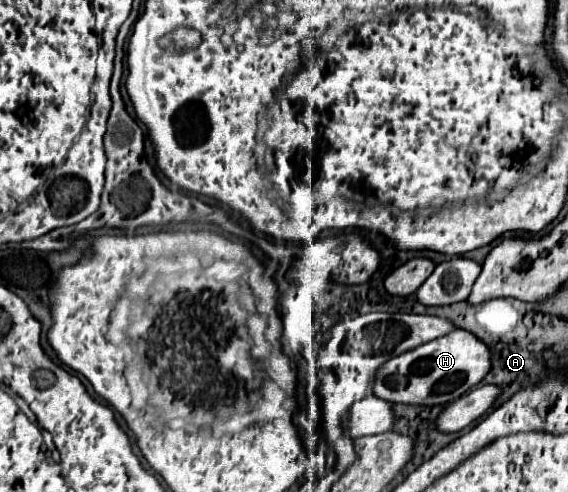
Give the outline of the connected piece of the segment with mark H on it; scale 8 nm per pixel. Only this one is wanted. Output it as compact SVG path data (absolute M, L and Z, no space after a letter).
M453 329L441 339L429 341L389 359L389 363L383 363L373 379L373 395L389 403L425 407L447 405L475 387L489 371L489 365L489 349L485 343L477 341L477 337L469 335L469 331Z

